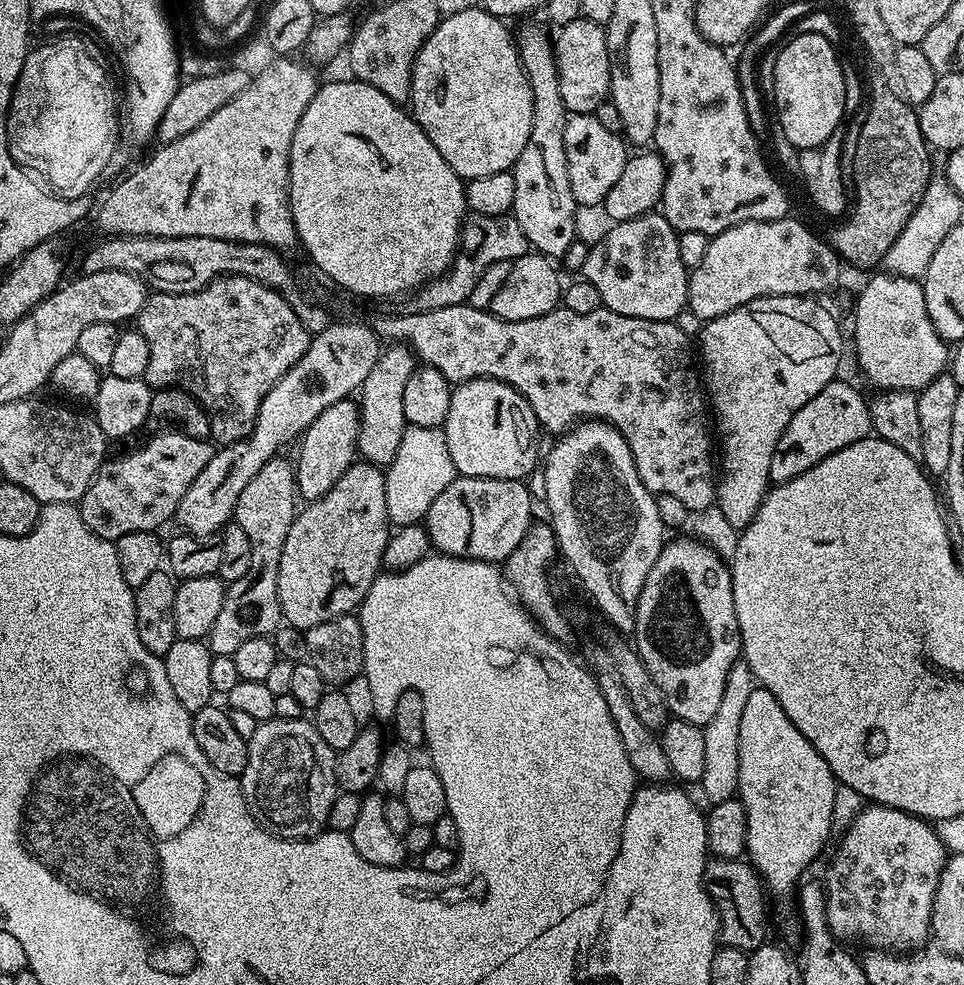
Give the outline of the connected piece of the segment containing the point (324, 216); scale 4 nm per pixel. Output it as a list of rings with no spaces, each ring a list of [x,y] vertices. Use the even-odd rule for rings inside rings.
[[[347,78],[336,80],[333,84],[321,83],[317,87],[310,106],[306,106],[306,114],[302,114],[302,122],[298,122],[298,130],[294,130],[292,149],[288,159],[288,199],[292,205],[292,221],[296,227],[299,243],[304,244],[308,256],[337,284],[356,296],[392,296],[400,298],[411,294],[417,288],[427,284],[436,276],[442,275],[452,267],[452,259],[456,257],[456,247],[460,245],[460,229],[469,211],[465,194],[465,181],[438,154],[438,146],[426,138],[420,123],[411,111],[394,103],[382,90],[374,90],[374,86],[364,84],[361,80]]]

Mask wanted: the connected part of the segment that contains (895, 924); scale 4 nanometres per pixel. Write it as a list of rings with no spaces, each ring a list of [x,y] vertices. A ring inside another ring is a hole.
[[[869,803],[860,809],[860,813],[850,822],[850,826],[843,829],[840,840],[840,849],[832,856],[832,865],[828,868],[828,873],[822,876],[824,885],[824,917],[828,920],[828,928],[832,935],[841,942],[848,940],[861,940],[872,950],[887,950],[897,954],[907,954],[919,949],[921,945],[929,939],[932,930],[932,907],[934,906],[934,894],[938,890],[938,878],[944,873],[944,861],[946,859],[946,849],[942,841],[938,838],[935,827],[927,820],[921,820],[919,816],[912,816],[909,812],[903,812],[897,808],[891,808],[885,804]]]

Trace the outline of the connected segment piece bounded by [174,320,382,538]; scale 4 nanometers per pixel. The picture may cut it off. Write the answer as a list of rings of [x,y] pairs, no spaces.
[[[332,322],[326,330],[315,333],[308,341],[306,354],[302,354],[302,358],[298,358],[298,362],[294,362],[294,366],[286,370],[286,374],[282,374],[279,382],[262,398],[252,432],[237,443],[213,451],[202,474],[198,474],[190,490],[182,494],[182,502],[176,508],[175,523],[180,523],[184,527],[181,529],[189,536],[215,537],[235,517],[238,498],[242,498],[242,490],[246,490],[254,474],[258,474],[264,463],[279,453],[276,451],[283,444],[299,441],[326,406],[334,406],[334,402],[359,393],[370,370],[374,370],[374,362],[378,362],[381,351],[382,341],[368,322]]]

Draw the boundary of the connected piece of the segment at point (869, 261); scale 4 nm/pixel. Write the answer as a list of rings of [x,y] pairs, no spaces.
[[[879,74],[873,75],[872,101],[868,106],[866,104],[866,113],[865,121],[861,124],[861,133],[858,134],[857,150],[854,151],[850,171],[851,187],[856,187],[856,205],[853,203],[847,215],[836,224],[841,223],[833,230],[832,236],[830,235],[830,243],[847,267],[849,264],[852,268],[875,269],[883,265],[890,246],[894,245],[894,240],[902,233],[906,222],[919,206],[928,181],[934,176],[934,171],[932,171],[932,160],[928,157],[930,146],[924,141],[917,109],[906,103],[901,96],[890,91]]]

